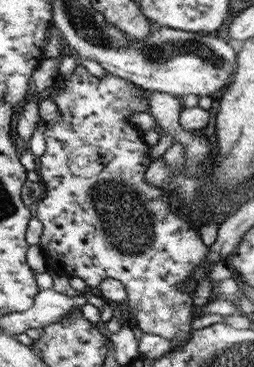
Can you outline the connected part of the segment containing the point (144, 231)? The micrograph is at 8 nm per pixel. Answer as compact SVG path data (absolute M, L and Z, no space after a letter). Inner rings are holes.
M78 65L70 76L58 73L52 92L47 96L53 99L52 103L60 114L60 121L45 122L46 152L40 157L41 169L38 173L45 189L43 199L37 202L36 218L43 223L38 247L47 258L48 271L68 278L81 277L91 287L99 287L107 277L121 281L127 292L129 307L137 319L137 327L144 334L169 339L173 350L183 347L194 330L191 327L191 306L194 303L191 293L177 289L177 285L191 278L198 265L211 269L214 263L205 258L209 249L197 230L171 211L171 200L176 194L166 191L165 186L153 186L145 180L151 147L143 139L141 129L130 118L137 113L149 112L149 100L143 96L143 89L133 82L107 71L103 76L86 74L82 65ZM87 147L93 147L93 157L97 155L99 159L97 163L89 164L89 160L83 159L87 157ZM77 163L85 165L81 164L79 170L71 168ZM89 169L89 177L63 177L85 175Z

